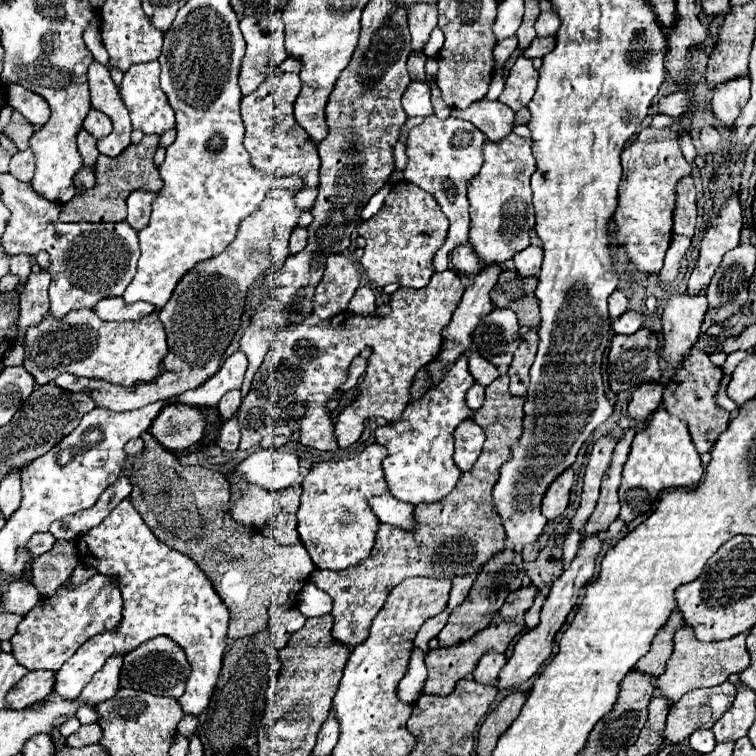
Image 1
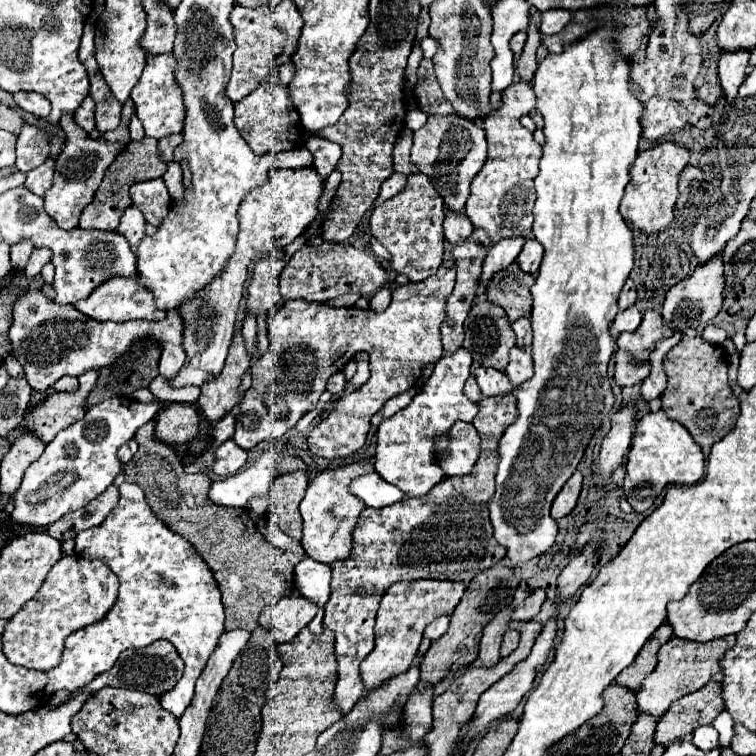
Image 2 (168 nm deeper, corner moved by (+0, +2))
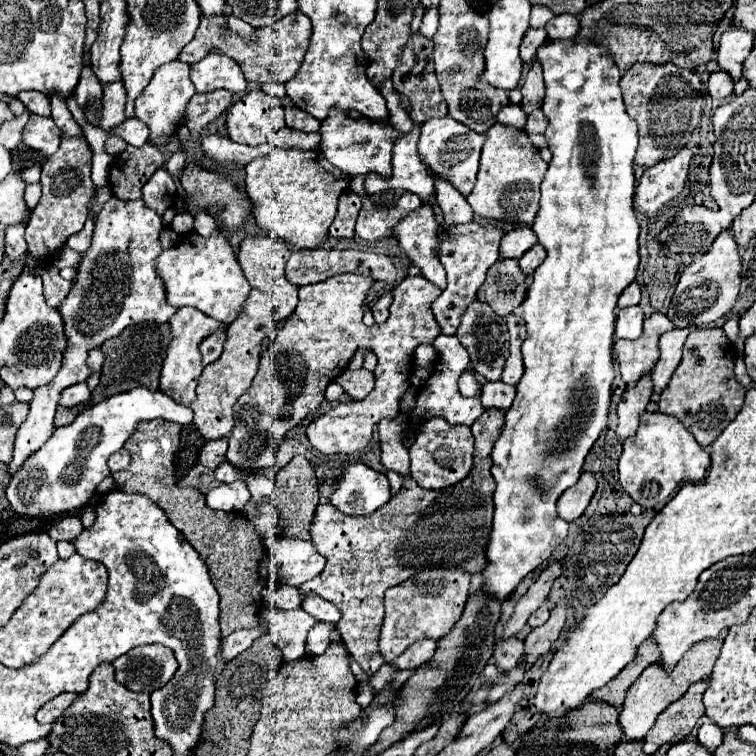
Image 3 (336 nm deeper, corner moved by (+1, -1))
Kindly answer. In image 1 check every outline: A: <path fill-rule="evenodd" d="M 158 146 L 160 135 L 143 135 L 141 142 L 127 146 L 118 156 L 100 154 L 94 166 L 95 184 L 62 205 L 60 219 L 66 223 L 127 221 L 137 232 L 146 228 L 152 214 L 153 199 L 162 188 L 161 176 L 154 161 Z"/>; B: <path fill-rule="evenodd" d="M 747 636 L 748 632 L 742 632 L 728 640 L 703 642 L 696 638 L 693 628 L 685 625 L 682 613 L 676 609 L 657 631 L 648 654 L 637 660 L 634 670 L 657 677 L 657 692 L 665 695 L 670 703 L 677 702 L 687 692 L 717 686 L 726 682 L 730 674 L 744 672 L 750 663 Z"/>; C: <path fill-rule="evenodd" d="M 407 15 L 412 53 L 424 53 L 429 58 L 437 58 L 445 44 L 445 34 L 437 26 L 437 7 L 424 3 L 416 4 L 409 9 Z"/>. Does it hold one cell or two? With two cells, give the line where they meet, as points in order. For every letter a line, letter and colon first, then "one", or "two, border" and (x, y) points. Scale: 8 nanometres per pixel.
A: two, border (155, 193), (136, 189), (125, 201), (127, 207), (126, 220)
B: two, border (685, 625), (674, 634), (670, 656), (658, 677)
C: two, border (436, 25), (430, 31), (422, 49), (423, 52)

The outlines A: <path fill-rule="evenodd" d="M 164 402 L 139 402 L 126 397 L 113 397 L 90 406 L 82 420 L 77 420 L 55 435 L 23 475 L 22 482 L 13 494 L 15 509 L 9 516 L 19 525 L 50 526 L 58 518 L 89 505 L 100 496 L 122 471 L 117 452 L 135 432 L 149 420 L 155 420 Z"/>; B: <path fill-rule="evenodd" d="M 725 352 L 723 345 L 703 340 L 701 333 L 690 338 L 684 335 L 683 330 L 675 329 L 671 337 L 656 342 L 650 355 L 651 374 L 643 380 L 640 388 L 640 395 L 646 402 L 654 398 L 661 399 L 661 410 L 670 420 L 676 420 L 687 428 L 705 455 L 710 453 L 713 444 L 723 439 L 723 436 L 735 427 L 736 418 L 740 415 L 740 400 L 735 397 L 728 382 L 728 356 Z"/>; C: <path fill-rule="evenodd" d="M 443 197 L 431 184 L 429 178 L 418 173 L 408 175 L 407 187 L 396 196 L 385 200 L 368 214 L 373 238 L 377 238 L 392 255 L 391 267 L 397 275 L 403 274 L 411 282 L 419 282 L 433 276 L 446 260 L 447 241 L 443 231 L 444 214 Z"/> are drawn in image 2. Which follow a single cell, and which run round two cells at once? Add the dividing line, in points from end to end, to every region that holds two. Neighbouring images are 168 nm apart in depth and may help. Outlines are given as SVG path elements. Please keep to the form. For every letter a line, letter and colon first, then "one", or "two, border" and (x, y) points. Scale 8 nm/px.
A: one
B: two, border (683, 334), (682, 338), (666, 354), (663, 360), (663, 368), (667, 380), (660, 397)
C: one

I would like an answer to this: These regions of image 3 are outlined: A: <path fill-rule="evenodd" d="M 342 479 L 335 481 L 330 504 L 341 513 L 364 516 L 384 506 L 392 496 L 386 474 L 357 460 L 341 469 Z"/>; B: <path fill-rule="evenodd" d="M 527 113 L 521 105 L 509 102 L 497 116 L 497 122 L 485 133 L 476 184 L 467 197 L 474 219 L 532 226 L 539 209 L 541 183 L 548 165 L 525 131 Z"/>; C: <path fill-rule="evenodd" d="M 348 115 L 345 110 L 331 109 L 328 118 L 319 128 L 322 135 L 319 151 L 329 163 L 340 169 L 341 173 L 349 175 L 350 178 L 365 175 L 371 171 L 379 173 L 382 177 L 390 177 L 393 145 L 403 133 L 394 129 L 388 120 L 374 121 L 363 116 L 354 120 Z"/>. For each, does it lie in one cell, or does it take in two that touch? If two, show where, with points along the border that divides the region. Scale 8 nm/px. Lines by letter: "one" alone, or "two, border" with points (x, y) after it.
A: one
B: two, border (497, 122), (511, 125), (524, 129)
C: one

